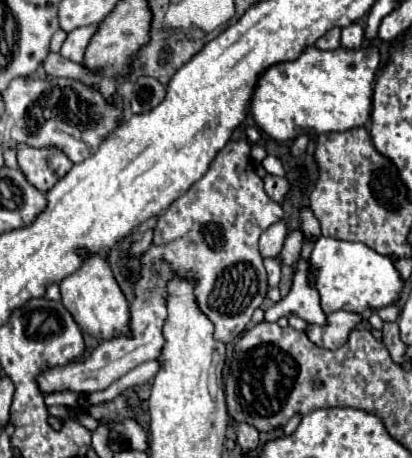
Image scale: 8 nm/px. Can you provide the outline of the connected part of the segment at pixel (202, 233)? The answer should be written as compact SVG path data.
M231 140L227 142L217 156L213 158L209 170L201 180L197 180L181 198L177 198L159 218L153 228L153 242L149 250L141 256L141 272L139 278L133 284L135 298L131 300L131 338L119 336L107 342L101 342L97 350L83 362L73 362L63 368L49 368L39 376L39 386L43 392L83 392L91 394L97 390L109 388L115 380L125 376L131 368L135 368L141 362L155 360L161 356L165 338L163 338L163 326L167 320L167 284L173 278L185 278L195 284L193 294L199 310L213 322L215 326L215 340L221 340L225 344L235 342L241 332L247 328L251 314L255 308L261 306L267 294L267 274L263 268L263 258L257 248L259 234L279 222L283 218L281 204L271 200L263 190L263 180L255 174L251 166L251 144L247 140Z

